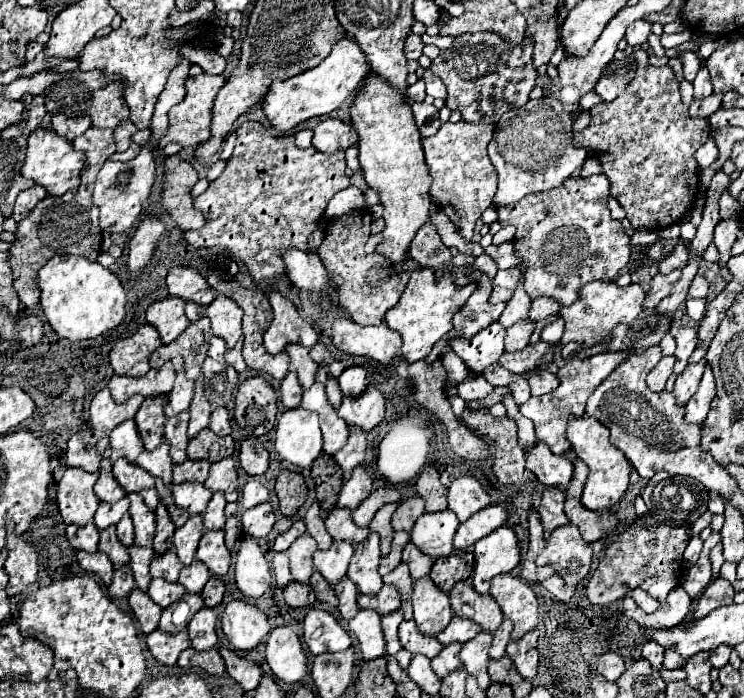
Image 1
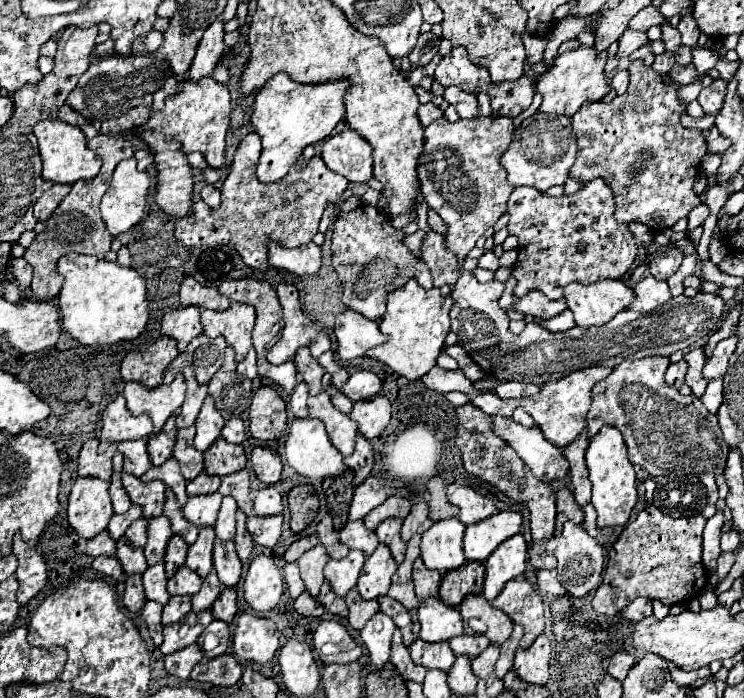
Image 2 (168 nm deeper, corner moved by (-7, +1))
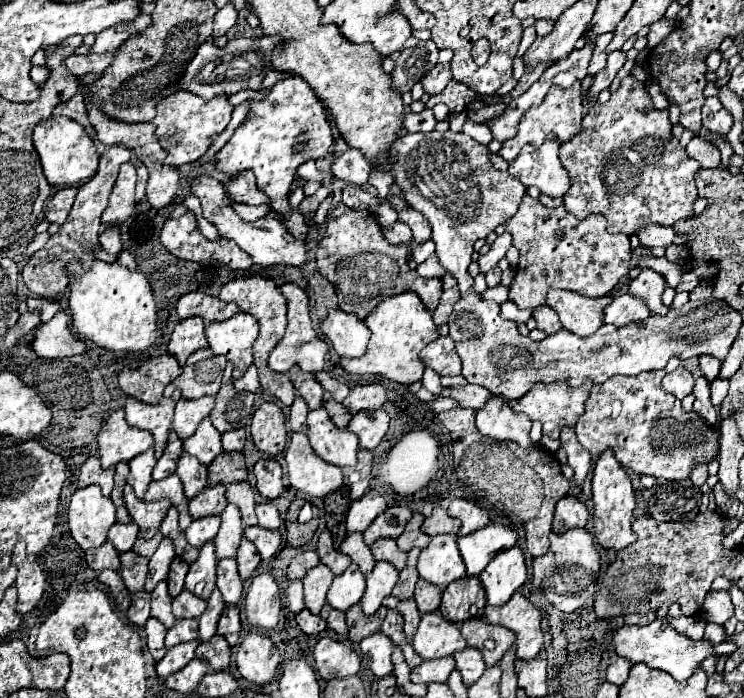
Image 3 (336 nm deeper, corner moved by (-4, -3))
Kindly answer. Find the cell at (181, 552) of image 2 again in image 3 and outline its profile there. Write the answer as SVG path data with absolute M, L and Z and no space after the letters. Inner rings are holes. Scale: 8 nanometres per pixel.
M178 556L174 558L174 562L170 564L170 570L168 570L168 592L170 596L178 596L180 590L184 588L184 578L186 578L186 572L188 572L188 564L184 564Z

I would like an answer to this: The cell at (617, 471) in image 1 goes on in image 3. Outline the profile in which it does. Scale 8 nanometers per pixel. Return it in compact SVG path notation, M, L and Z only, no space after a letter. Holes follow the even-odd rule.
M604 450L594 462L592 476L592 500L594 500L594 536L600 546L622 550L636 540L632 532L632 510L634 510L634 490L624 466L614 458L614 450Z

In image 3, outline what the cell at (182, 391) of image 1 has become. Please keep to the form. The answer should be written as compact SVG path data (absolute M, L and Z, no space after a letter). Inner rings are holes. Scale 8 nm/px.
M202 396L196 400L180 398L176 404L176 414L172 424L172 430L178 434L178 438L186 440L188 436L192 436L202 418L210 414L212 406L214 406L214 396Z

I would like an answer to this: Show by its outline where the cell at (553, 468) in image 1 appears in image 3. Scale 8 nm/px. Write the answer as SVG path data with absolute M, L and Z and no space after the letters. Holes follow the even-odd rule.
M488 400L486 406L476 412L476 428L482 436L494 440L510 440L522 450L546 450L542 444L532 442L530 426L530 418L516 414L502 400Z

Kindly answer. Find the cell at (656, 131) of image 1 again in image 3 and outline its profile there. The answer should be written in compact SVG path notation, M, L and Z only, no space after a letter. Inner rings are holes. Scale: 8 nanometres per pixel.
M626 76L618 88L610 96L606 104L596 104L582 120L582 130L560 144L560 160L572 178L570 190L564 194L564 206L570 214L578 218L586 218L588 214L604 214L608 220L608 232L636 234L642 226L660 224L672 226L678 220L690 218L692 202L696 198L694 174L700 168L694 158L686 154L686 150L672 136L672 124L668 120L668 110L658 110L652 104L652 98L642 82L632 76Z

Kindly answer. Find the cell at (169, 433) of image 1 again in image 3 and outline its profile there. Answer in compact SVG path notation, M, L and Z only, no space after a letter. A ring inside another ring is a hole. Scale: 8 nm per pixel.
M180 454L178 458L178 466L176 466L176 474L180 476L182 484L184 484L184 494L186 498L194 498L204 486L206 486L206 466L202 466L194 456L190 454Z

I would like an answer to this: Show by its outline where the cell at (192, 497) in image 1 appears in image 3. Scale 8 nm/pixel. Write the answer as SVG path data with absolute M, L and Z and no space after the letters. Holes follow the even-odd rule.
M210 516L210 518L196 518L192 524L186 528L186 540L194 546L200 548L204 542L214 540L220 528L220 516Z

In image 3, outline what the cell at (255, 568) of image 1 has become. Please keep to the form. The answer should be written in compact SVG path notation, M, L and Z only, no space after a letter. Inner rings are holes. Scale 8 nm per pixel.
M262 572L252 578L246 594L246 618L252 626L274 628L280 616L280 588L270 576Z

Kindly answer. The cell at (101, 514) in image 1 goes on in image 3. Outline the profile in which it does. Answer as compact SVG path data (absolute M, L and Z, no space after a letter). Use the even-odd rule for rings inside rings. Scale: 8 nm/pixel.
M116 522L108 532L108 540L114 544L114 548L118 552L130 550L136 536L138 536L138 526L134 526L134 522L128 522L128 524L118 524Z

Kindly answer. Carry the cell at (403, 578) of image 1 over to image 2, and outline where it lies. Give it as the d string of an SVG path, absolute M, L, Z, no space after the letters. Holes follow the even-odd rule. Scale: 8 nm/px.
M407 582L405 586L397 586L397 584L391 584L389 592L387 592L389 598L395 598L399 600L409 612L411 612L411 618L413 618L413 634L419 634L419 620L417 620L417 608L419 608L419 600L415 596L415 590L413 590L413 582Z

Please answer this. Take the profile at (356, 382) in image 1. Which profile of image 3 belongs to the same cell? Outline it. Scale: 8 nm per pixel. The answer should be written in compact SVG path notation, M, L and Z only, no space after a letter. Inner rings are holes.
M358 384L350 390L342 404L350 414L356 414L360 410L378 410L384 402L386 394L380 384Z

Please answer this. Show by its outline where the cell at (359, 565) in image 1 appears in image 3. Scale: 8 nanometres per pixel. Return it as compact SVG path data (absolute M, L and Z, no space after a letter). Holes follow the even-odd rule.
M376 562L370 576L366 576L366 592L360 602L364 614L374 614L380 608L382 600L390 596L396 582L398 570L394 570L394 566L390 566L388 562Z

